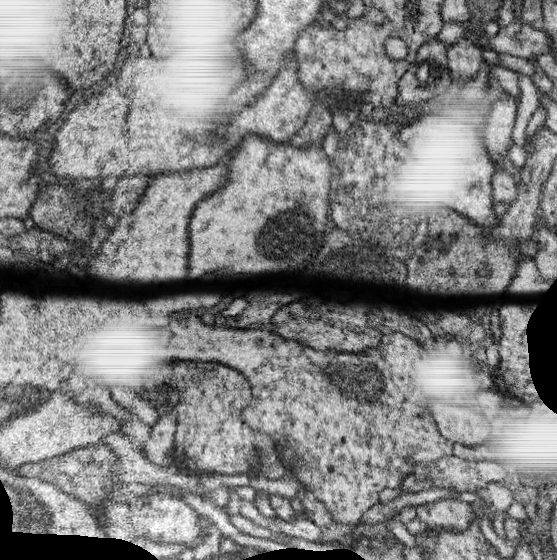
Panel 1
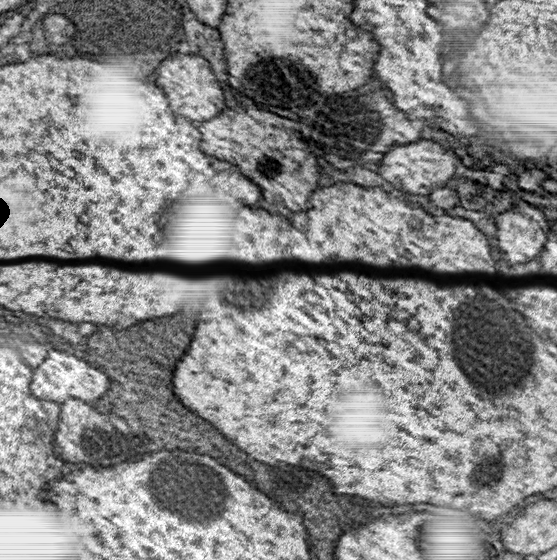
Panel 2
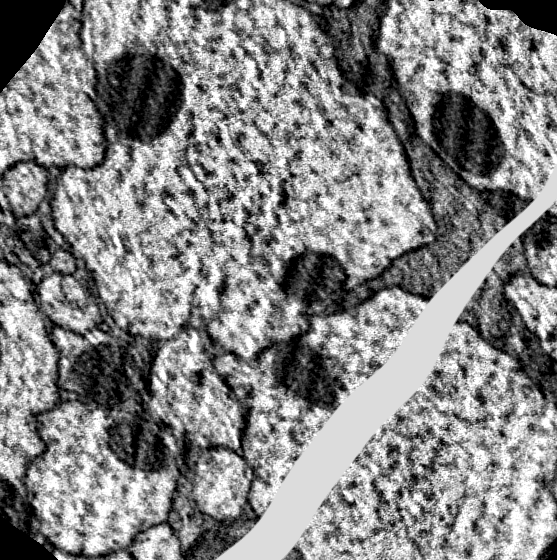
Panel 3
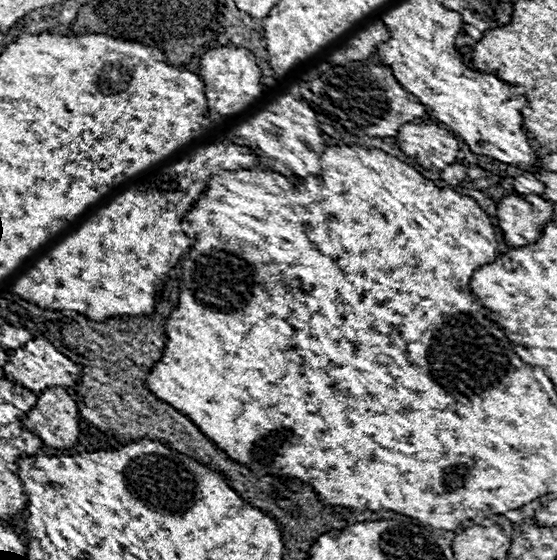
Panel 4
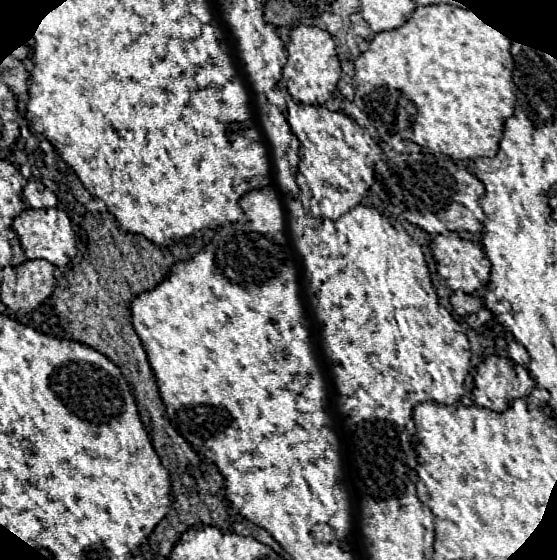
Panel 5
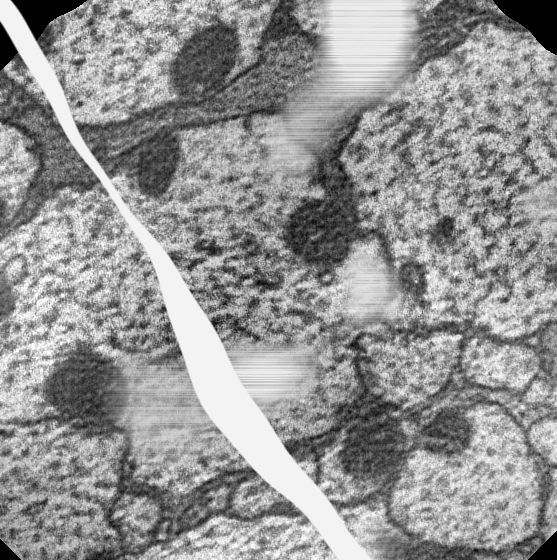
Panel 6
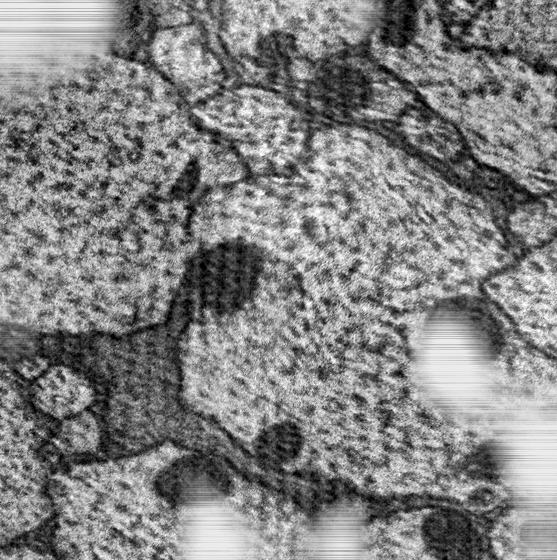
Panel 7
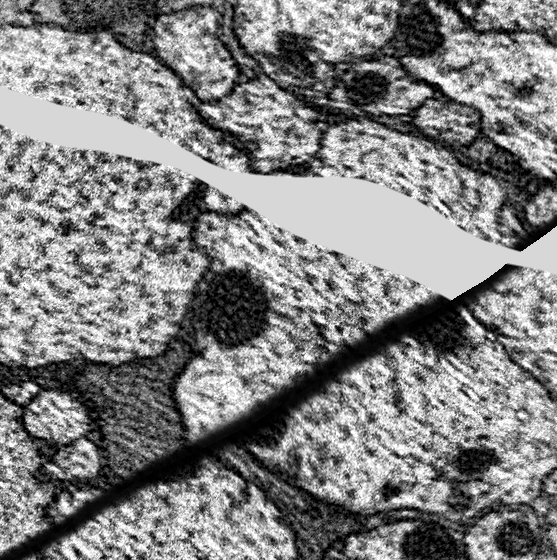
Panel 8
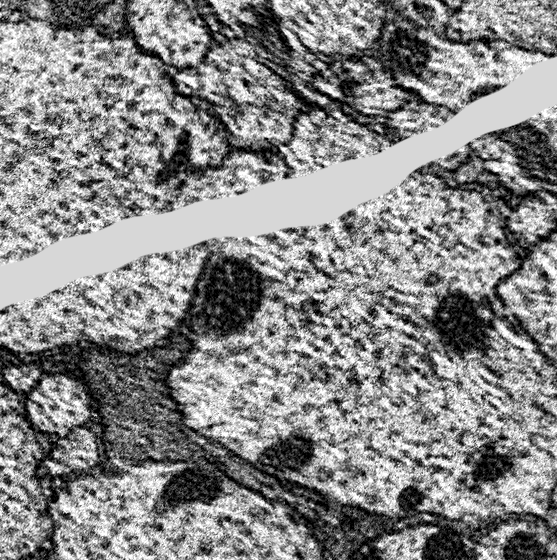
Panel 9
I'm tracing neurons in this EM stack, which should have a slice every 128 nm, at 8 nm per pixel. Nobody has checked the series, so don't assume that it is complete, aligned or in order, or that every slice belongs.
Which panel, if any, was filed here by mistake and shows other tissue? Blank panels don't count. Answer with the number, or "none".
1

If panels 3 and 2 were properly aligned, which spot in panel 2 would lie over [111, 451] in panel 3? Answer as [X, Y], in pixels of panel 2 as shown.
[299, 59]

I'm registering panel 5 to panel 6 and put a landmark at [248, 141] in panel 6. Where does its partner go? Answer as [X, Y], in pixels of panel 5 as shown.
[164, 332]

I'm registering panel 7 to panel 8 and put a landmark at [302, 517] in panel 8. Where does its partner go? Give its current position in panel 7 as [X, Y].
[323, 505]

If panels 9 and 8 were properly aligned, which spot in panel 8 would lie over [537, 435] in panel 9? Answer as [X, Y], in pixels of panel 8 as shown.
[515, 426]

